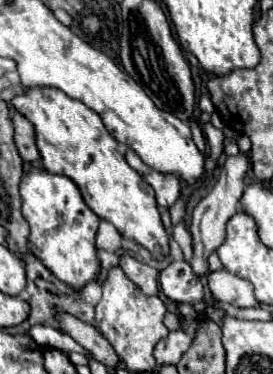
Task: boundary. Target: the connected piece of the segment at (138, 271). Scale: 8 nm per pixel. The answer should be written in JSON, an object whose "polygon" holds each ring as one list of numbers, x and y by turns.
{"polygon":[[124,254,120,258,120,268,126,272,126,276,144,292,144,294,156,294,158,292,158,270,136,260,130,254]]}

